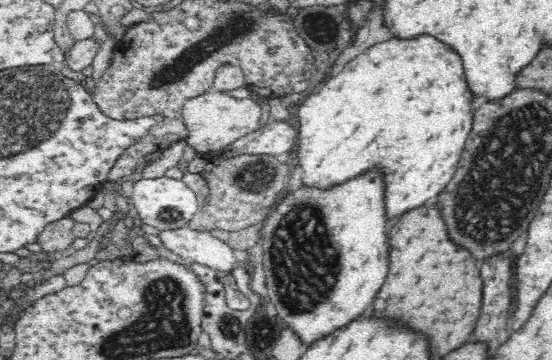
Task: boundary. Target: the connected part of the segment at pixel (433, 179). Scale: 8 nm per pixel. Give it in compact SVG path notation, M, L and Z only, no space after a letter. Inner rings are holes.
M419 37L419 41L411 41L411 45L403 45L403 41L395 39L395 41L385 41L385 43L379 43L371 49L367 49L357 59L345 64L339 75L325 81L317 93L308 93L303 96L303 105L297 109L297 117L299 117L299 133L296 135L295 145L297 151L293 153L297 157L297 167L303 169L301 187L329 191L329 189L345 185L351 179L357 179L357 177L361 177L369 171L379 171L383 181L385 181L385 211L387 211L387 217L399 221L409 211L413 211L417 207L423 207L433 197L437 197L447 187L449 179L453 177L457 161L460 159L459 155L461 155L465 139L467 139L467 133L471 129L471 101L467 101L463 67L459 65L459 57L455 57L455 53L451 53L451 49L443 49L443 45L439 45L433 37Z

